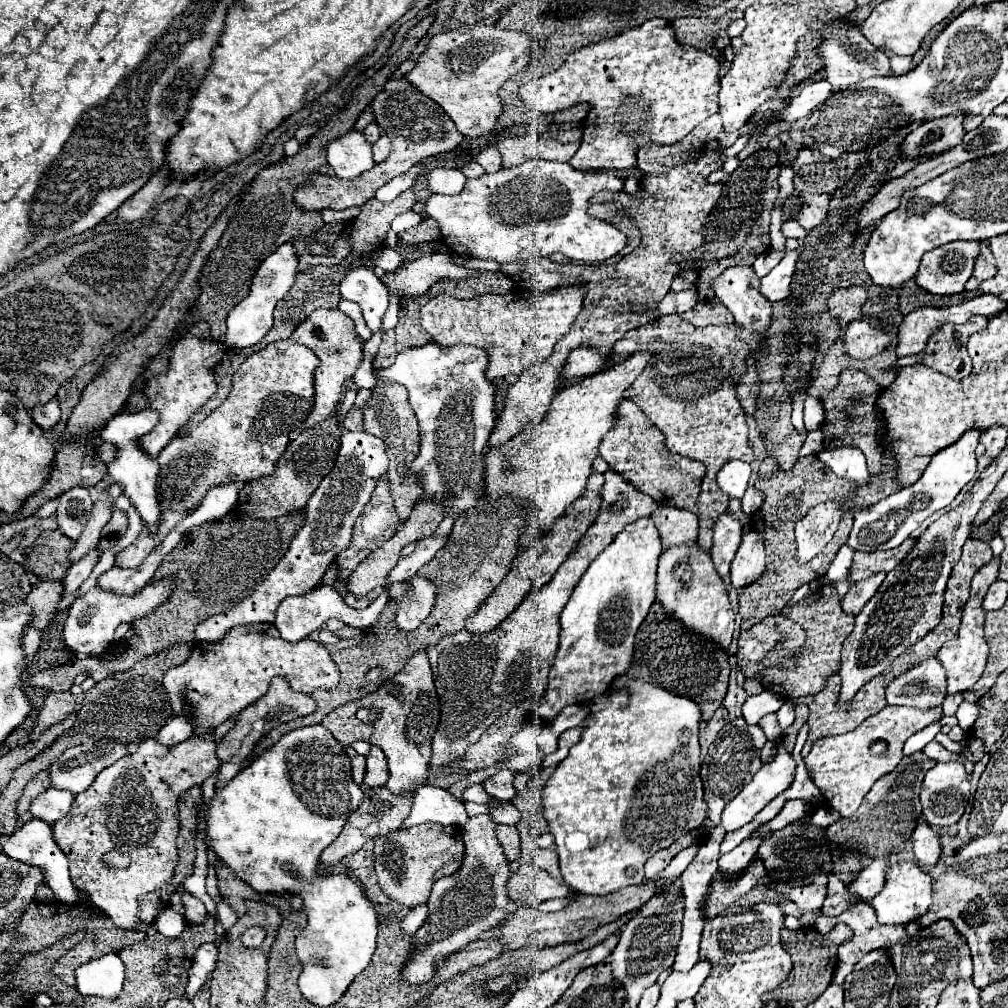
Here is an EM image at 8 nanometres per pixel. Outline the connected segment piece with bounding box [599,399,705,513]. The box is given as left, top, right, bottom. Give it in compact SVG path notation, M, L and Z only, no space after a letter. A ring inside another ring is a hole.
M629 399L619 403L617 421L613 429L601 439L599 457L605 459L611 469L617 471L635 489L653 497L657 505L679 507L695 513L695 497L699 495L699 485L705 473L703 465L689 457L671 453L665 447L665 437L659 433L659 429L655 429Z

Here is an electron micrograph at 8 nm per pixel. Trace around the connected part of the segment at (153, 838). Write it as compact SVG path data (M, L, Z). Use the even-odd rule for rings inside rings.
M189 737L187 741L169 749L159 745L155 739L143 741L139 743L137 751L103 769L87 791L75 795L68 815L52 826L55 843L69 859L73 885L79 891L85 891L93 905L111 917L117 927L143 931L147 935L155 933L153 923L139 919L139 897L173 881L175 865L179 861L175 845L179 837L179 795L191 787L201 787L209 775L219 771L219 767L221 761L215 755L215 741L209 737ZM119 853L129 857L129 865L125 869L119 869Z

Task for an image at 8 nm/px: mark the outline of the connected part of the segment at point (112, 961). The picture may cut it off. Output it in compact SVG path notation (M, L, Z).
M115 953L103 955L99 959L81 965L75 977L77 977L77 989L83 995L95 995L113 1001L123 991L125 963Z

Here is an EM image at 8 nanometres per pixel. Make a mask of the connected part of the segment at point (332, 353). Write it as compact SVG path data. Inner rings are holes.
M317 309L311 313L311 317L307 317L291 335L291 339L295 343L303 343L307 345L311 351L315 351L315 355L319 357L320 363L315 371L315 405L311 415L307 417L307 421L303 425L299 425L299 429L295 429L291 433L291 439L295 439L301 431L315 427L317 423L325 421L325 417L329 419L337 405L343 399L345 393L345 381L351 379L355 375L355 371L361 365L361 343L357 339L357 331L353 321L343 315L339 309Z

